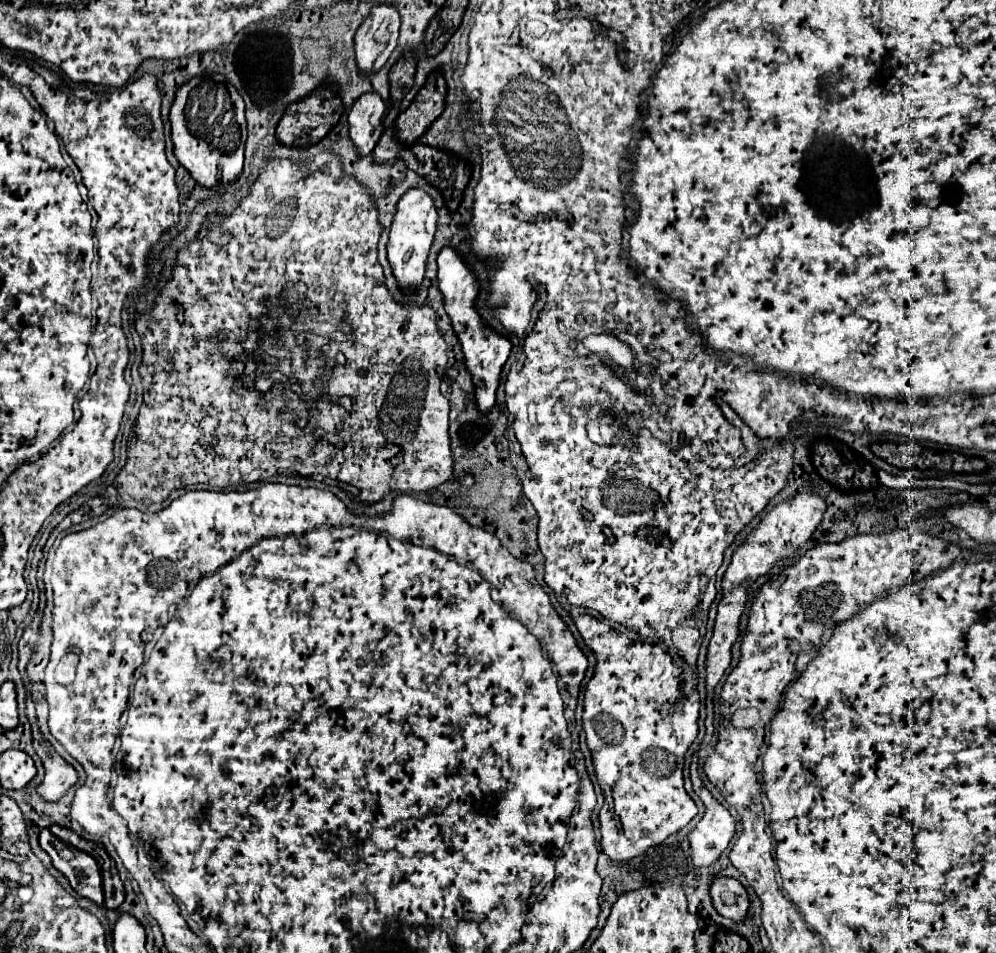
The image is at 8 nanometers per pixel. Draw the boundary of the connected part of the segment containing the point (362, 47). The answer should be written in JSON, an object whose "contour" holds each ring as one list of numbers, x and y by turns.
{"contour":[[375,5,355,35,357,67,363,73,379,71,397,47,401,17,395,5]]}

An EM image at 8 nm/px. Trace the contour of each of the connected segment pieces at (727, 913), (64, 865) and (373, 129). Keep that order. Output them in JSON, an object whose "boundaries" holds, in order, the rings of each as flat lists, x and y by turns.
{"boundaries":[[[731,877,713,879,709,895,719,915,733,921,741,921,747,915,749,897,745,887,737,879,731,879]],[[43,829,39,833,39,843,51,857,53,867,69,879,71,887,81,897,85,897,97,905,103,903,101,871,91,855,87,855,85,851,79,851,75,847,69,847,67,843,63,843,55,835,51,835,49,829]],[[379,93,361,95,349,111,349,131,359,155,369,155,383,133,387,105]]]}

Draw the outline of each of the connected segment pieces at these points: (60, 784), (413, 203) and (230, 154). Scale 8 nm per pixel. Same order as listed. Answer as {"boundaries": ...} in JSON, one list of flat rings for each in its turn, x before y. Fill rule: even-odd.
{"boundaries":[[[27,697,27,719,31,723,31,731,33,731,33,747,35,753,41,757,43,767,45,767,45,777,43,781,37,785,37,793,45,799,45,801,59,801,67,789,71,785,77,783,77,773,75,769,51,747,51,743,47,743,37,727,37,717,35,717,35,705,31,701,31,697]],[[413,187,409,189,397,203,397,213,391,223,391,233,389,233,389,243,387,243,387,253,389,253,389,263,393,267,393,273,399,281,399,287,403,291,411,291,423,281,425,275,425,261,429,255,429,247,433,243,433,235,437,229,437,209,429,193]],[[201,73,177,89,171,107,171,129,175,157,189,169,191,177,203,187,235,181,243,169,243,147,247,139,245,103,225,75]]]}

